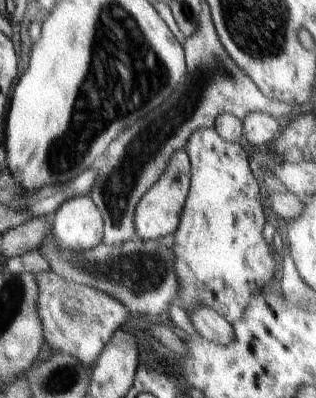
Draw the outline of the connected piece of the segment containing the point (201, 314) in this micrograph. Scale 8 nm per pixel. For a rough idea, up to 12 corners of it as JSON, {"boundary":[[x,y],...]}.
{"boundary":[[215,310],[187,314],[198,334],[219,345],[235,341],[233,326]]}

